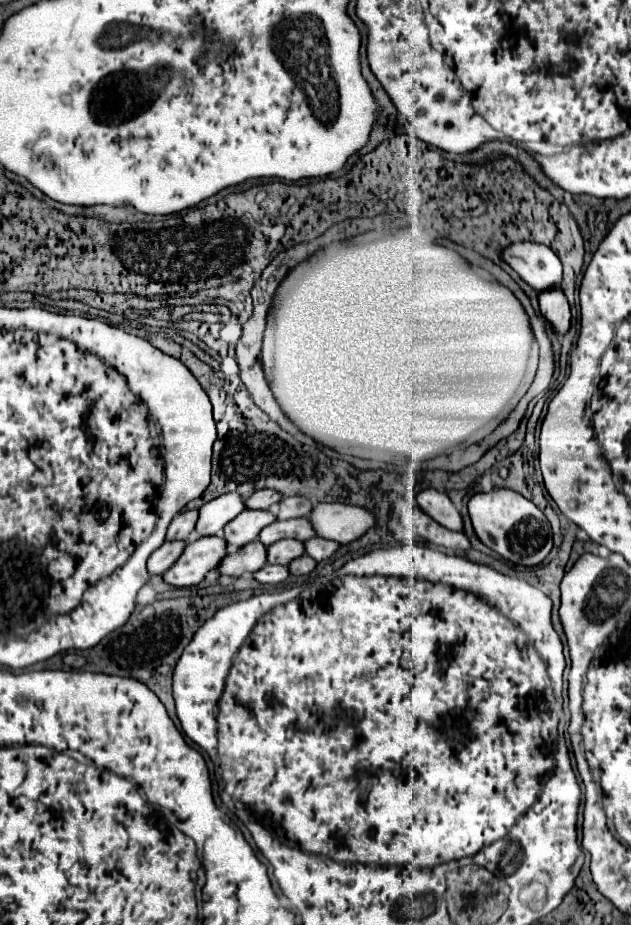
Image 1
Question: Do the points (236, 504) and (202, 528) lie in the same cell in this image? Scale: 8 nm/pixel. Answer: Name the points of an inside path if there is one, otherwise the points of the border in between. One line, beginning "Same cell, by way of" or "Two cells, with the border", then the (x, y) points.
Same cell, by way of (217, 514)

